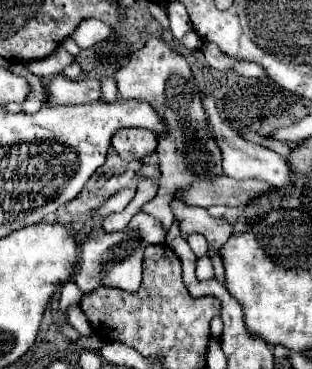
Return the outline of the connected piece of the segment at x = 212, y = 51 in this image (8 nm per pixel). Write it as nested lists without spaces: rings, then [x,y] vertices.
[[[210,42],[204,44],[202,52],[204,52],[204,56],[206,56],[206,62],[208,62],[212,68],[222,70],[222,72],[232,72],[234,64],[236,64],[236,62],[242,62],[242,60],[238,60],[238,58],[234,58],[234,56],[226,56],[224,52],[220,52],[220,48],[218,48],[216,44],[210,44]]]

